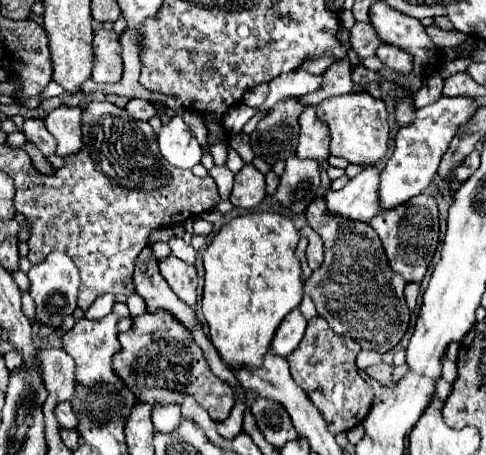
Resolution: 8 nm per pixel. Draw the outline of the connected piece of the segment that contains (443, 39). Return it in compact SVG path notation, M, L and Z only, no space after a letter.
M435 25L427 27L427 33L437 47L457 47L457 45L465 43L465 39L467 39L467 35L463 35L459 31L443 31Z

